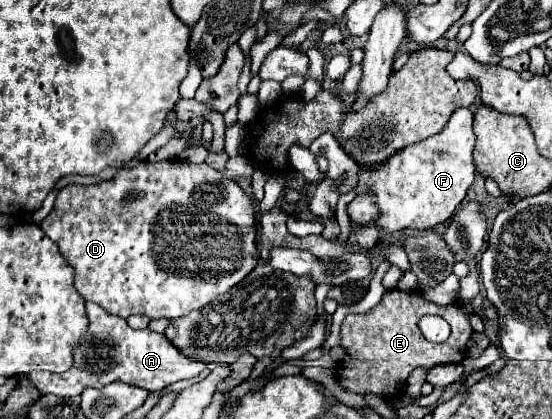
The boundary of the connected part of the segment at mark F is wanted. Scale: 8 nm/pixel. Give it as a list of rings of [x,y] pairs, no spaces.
[[[457,108],[439,134],[399,150],[379,168],[367,168],[359,180],[357,192],[363,194],[371,188],[377,194],[379,220],[375,224],[389,232],[405,228],[429,230],[451,218],[475,178],[471,158],[473,146],[473,114],[469,108]]]

